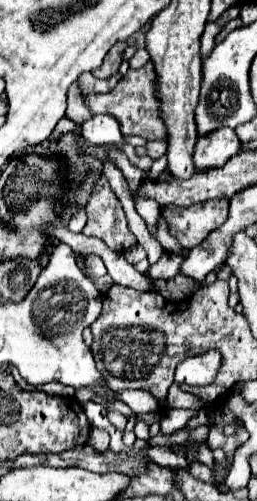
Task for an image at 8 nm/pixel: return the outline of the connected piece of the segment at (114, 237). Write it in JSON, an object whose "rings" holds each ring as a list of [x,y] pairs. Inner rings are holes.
{"rings":[[[104,176],[96,180],[92,196],[86,202],[86,212],[88,222],[82,234],[100,238],[114,252],[124,252],[136,244],[134,234],[128,230],[124,210]]]}

